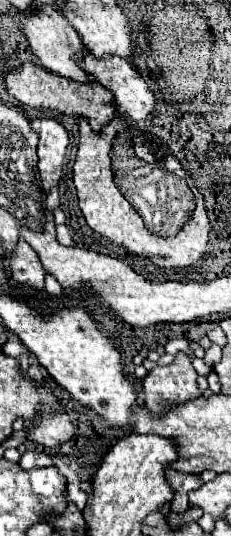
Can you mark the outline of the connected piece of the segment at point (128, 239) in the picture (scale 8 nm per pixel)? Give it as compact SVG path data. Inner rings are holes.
M116 117L112 119L106 127L102 127L100 133L94 133L88 125L86 119L80 119L80 143L78 143L78 155L74 163L74 185L78 191L78 205L86 217L86 223L90 225L92 231L108 237L110 241L126 247L128 251L136 255L148 257L154 265L164 267L164 269L176 269L176 267L188 267L194 265L202 255L208 245L208 231L210 231L210 221L204 209L204 203L200 205L196 199L196 209L188 219L184 219L184 225L176 229L176 235L172 237L160 237L154 235L150 229L142 227L142 217L136 213L136 209L124 199L124 195L118 191L116 185L112 185L112 165L110 161L110 147L116 141L116 135L122 127L122 119Z

